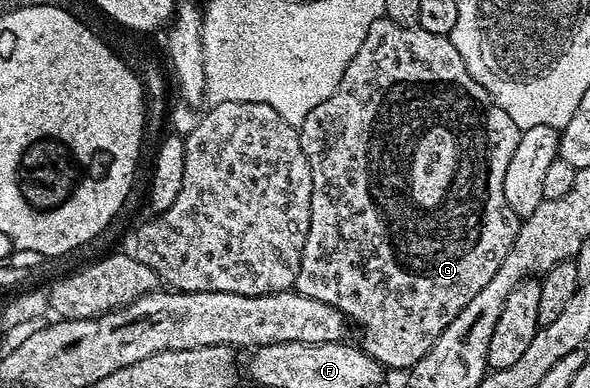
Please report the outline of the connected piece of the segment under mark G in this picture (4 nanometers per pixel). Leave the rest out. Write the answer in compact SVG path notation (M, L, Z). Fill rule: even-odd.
M385 17L377 19L368 29L360 49L356 49L356 57L348 61L344 77L340 77L340 85L336 85L336 93L308 113L298 132L302 152L312 169L312 217L293 290L304 297L312 297L312 301L332 305L347 320L354 322L355 319L367 331L365 351L383 368L395 367L405 372L414 367L416 361L432 349L436 337L452 325L460 309L464 309L464 305L468 305L468 301L476 297L492 277L496 277L496 269L500 269L504 257L508 257L508 249L512 249L518 227L515 216L511 215L504 201L504 173L508 161L512 161L512 153L516 153L519 134L520 128L512 121L510 112L494 103L494 98L474 80L472 73L468 73L464 57L456 53L456 45L452 45L449 37L428 33L420 26L401 27ZM389 279L394 282L394 291L398 295L378 295L378 286Z

